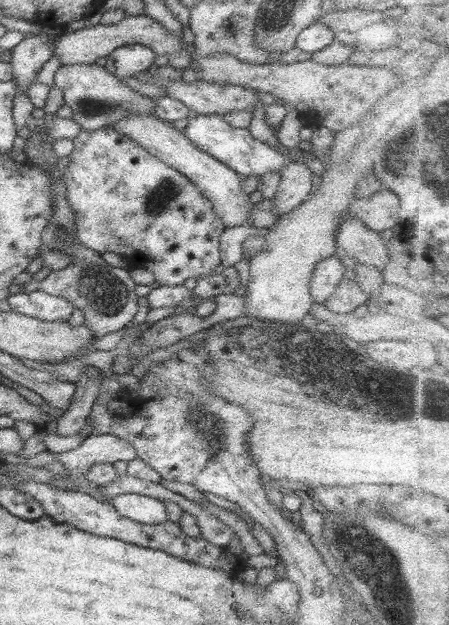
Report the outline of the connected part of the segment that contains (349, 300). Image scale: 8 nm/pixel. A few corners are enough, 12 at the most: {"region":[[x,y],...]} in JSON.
{"region":[[344,278],[323,305],[337,313],[354,313],[370,303],[355,280]]}

